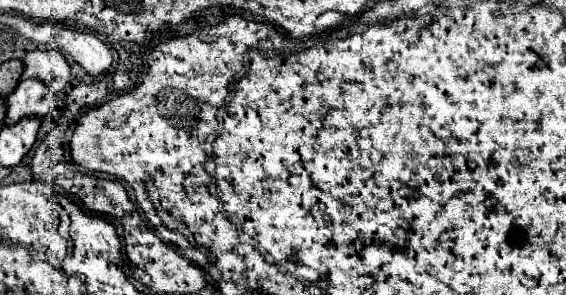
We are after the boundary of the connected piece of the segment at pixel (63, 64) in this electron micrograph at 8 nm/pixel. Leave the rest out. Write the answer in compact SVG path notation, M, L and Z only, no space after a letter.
M35 49L27 53L23 63L25 69L21 77L37 77L45 81L53 93L61 93L71 79L71 67L67 59L55 49Z

